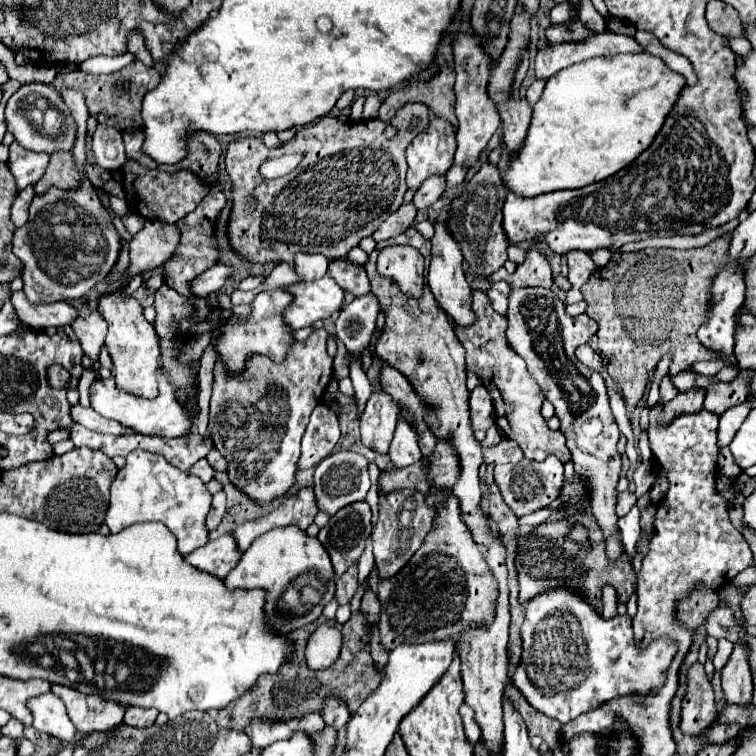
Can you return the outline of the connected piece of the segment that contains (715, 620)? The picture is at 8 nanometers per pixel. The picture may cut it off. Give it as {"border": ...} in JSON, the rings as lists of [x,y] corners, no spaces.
{"border":[[[719,606],[707,616],[705,628],[707,628],[707,634],[713,638],[729,638],[731,642],[739,642],[747,638],[743,630],[737,626],[737,622],[733,620],[733,612],[727,606]]]}

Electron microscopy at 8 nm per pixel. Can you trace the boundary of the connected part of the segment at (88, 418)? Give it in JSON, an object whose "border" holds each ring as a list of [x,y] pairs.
{"border":[[[75,404],[71,408],[71,416],[77,424],[83,424],[85,428],[89,430],[95,430],[95,432],[101,432],[101,434],[113,434],[113,436],[119,436],[119,434],[133,434],[133,430],[129,426],[123,426],[115,420],[109,420],[109,418],[103,418],[101,414],[95,414],[95,410],[89,408],[83,408],[81,404]]]}

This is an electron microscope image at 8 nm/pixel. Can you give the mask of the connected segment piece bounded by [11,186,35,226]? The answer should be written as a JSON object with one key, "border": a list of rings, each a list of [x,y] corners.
{"border":[[[27,186],[27,190],[23,190],[17,196],[15,206],[11,208],[11,220],[15,226],[23,226],[27,222],[27,208],[29,208],[33,196],[35,196],[35,186]]]}

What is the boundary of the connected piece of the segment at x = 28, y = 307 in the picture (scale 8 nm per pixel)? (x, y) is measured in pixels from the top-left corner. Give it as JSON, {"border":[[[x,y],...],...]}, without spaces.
{"border":[[[23,290],[13,292],[11,302],[23,324],[35,326],[35,330],[45,330],[51,326],[71,326],[79,318],[79,310],[71,302],[33,306],[27,302]]]}

